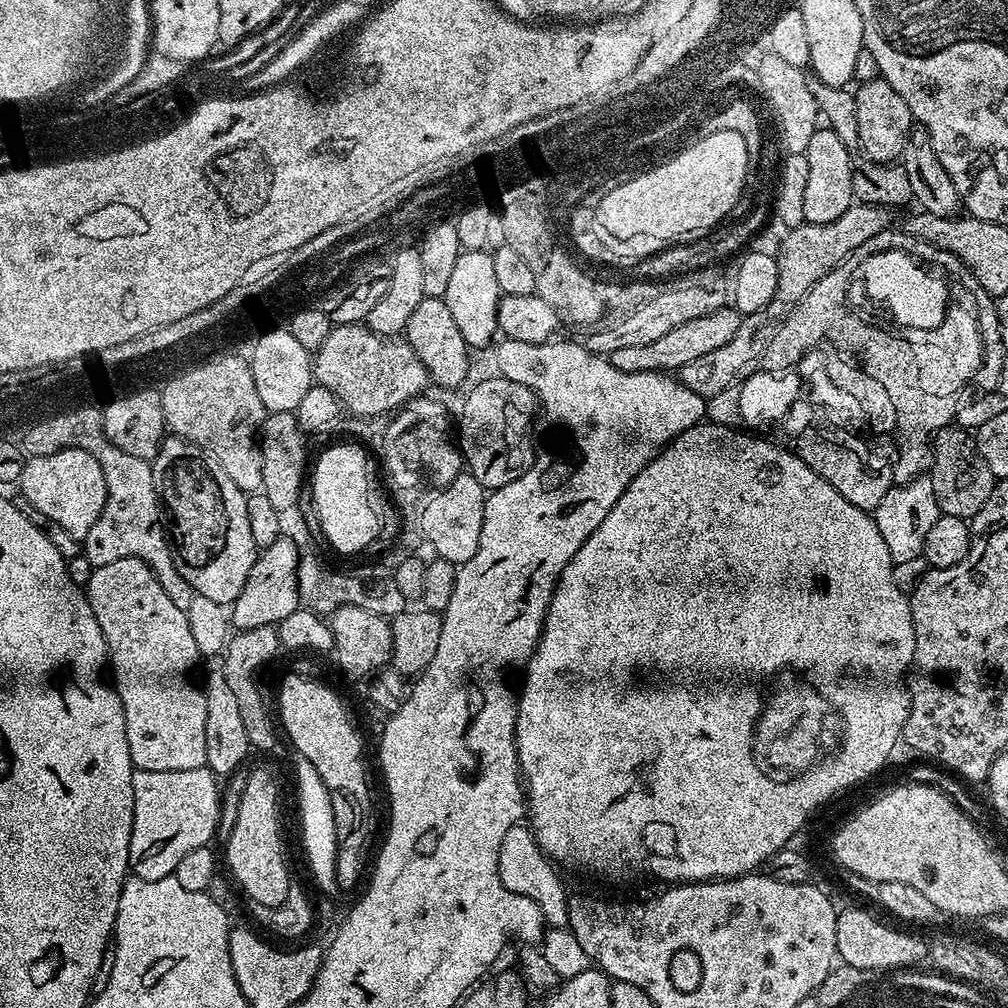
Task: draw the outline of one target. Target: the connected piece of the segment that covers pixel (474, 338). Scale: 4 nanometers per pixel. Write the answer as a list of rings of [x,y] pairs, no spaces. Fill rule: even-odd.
[[[488,250],[461,251],[458,262],[454,262],[454,270],[450,273],[450,282],[446,285],[446,294],[442,299],[446,302],[446,306],[450,306],[450,314],[454,318],[454,323],[458,325],[458,330],[462,330],[462,338],[469,349],[484,348],[497,339],[496,319],[501,295],[497,271],[494,270],[493,253]]]

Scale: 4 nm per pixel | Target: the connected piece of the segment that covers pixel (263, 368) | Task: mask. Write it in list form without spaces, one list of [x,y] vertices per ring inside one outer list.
[[[284,327],[269,330],[260,334],[262,336],[257,340],[249,359],[258,396],[267,413],[295,412],[303,395],[314,383],[312,356],[298,338],[294,338],[291,329]]]

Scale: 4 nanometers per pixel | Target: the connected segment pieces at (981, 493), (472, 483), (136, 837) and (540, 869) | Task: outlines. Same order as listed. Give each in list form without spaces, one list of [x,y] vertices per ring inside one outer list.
[[[949,426],[938,430],[932,440],[932,467],[930,469],[934,498],[941,513],[954,518],[971,521],[973,516],[986,506],[986,498],[994,490],[997,478],[990,474],[990,466],[978,454],[978,446],[973,433],[967,428]]]
[[[467,470],[457,471],[454,482],[450,482],[440,492],[436,492],[426,502],[426,506],[420,510],[420,529],[424,531],[424,539],[427,547],[432,547],[439,559],[454,565],[465,564],[474,558],[478,550],[478,542],[482,538],[482,518],[484,517],[484,502],[486,489]]]
[[[206,766],[194,770],[133,771],[134,822],[128,855],[132,876],[143,880],[171,876],[190,850],[213,843],[212,835],[220,820],[220,792],[216,784],[217,777]]]
[[[524,824],[511,827],[502,838],[498,852],[498,872],[502,884],[511,893],[536,901],[549,927],[565,928],[569,920],[568,902],[564,884],[556,872],[557,867],[548,859],[536,841],[535,833]]]

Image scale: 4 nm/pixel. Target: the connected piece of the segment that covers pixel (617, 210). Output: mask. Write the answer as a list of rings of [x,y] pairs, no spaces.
[[[718,130],[688,147],[681,147],[676,153],[678,154],[673,160],[668,160],[625,184],[624,181],[617,183],[616,188],[605,194],[595,209],[598,222],[612,238],[632,240],[635,236],[649,236],[652,240],[664,240],[660,242],[676,242],[715,229],[725,219],[723,216],[735,206],[744,183],[749,183],[750,180],[746,142],[742,135],[732,130]]]

